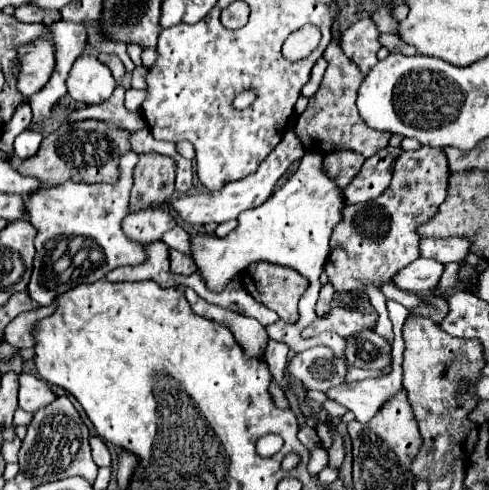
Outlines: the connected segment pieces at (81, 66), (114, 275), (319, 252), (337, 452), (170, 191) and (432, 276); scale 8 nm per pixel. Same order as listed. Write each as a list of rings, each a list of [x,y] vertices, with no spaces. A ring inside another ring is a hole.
[[[84,53],[78,57],[70,69],[70,75],[66,79],[68,95],[84,105],[94,105],[106,101],[114,87],[116,81],[110,73],[108,67],[104,67],[98,57]]]
[[[162,241],[150,243],[144,247],[146,251],[146,261],[138,263],[138,265],[126,265],[126,267],[118,267],[114,271],[110,271],[106,275],[108,281],[144,281],[144,279],[154,279],[156,283],[160,283],[162,287],[188,287],[192,285],[192,289],[196,287],[194,277],[184,277],[176,275],[170,271],[170,265],[166,263],[166,255],[170,251],[170,247]]]
[[[308,151],[300,159],[300,167],[296,175],[292,175],[286,181],[280,193],[278,189],[276,193],[272,193],[272,197],[268,199],[268,205],[262,203],[256,209],[244,211],[238,217],[238,227],[232,231],[232,235],[226,235],[224,239],[216,235],[206,235],[206,233],[192,235],[194,261],[212,291],[222,291],[232,277],[240,275],[254,261],[278,263],[300,271],[304,277],[310,279],[310,293],[304,293],[300,299],[300,319],[296,324],[289,324],[279,319],[276,323],[267,326],[266,332],[269,339],[286,343],[295,353],[314,346],[328,345],[332,347],[336,357],[344,357],[344,337],[336,333],[320,333],[314,339],[301,337],[301,330],[316,319],[316,301],[320,293],[318,277],[330,253],[328,243],[330,243],[334,225],[340,221],[342,205],[344,205],[342,191],[322,171],[322,155]],[[302,205],[308,205],[308,207],[302,209]]]
[[[332,429],[332,437],[334,437],[334,445],[330,447],[328,455],[330,455],[330,465],[338,469],[344,461],[344,443],[342,443],[342,437],[334,429]]]
[[[158,153],[140,155],[134,167],[132,211],[146,209],[150,203],[162,203],[174,195],[176,161]]]
[[[416,259],[410,265],[406,265],[404,269],[400,269],[394,277],[392,277],[392,285],[402,289],[402,291],[410,291],[410,293],[422,293],[422,291],[434,291],[440,275],[444,271],[442,263],[436,263],[434,259]]]

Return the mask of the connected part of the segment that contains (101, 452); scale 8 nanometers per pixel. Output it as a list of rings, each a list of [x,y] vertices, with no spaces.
[[[92,437],[90,445],[92,445],[92,457],[94,457],[96,465],[98,467],[108,467],[110,465],[110,451],[108,451],[106,443],[100,437]]]

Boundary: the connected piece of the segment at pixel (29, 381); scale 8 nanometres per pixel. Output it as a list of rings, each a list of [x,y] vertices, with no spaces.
[[[30,373],[20,375],[20,391],[18,391],[18,403],[24,411],[38,411],[40,407],[52,403],[56,395],[48,389],[48,383],[44,379],[38,379]]]

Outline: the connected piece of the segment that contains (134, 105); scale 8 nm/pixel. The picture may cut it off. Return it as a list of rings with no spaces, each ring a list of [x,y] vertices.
[[[136,89],[126,91],[126,109],[128,111],[138,111],[142,101],[144,101],[144,91],[136,91]]]

